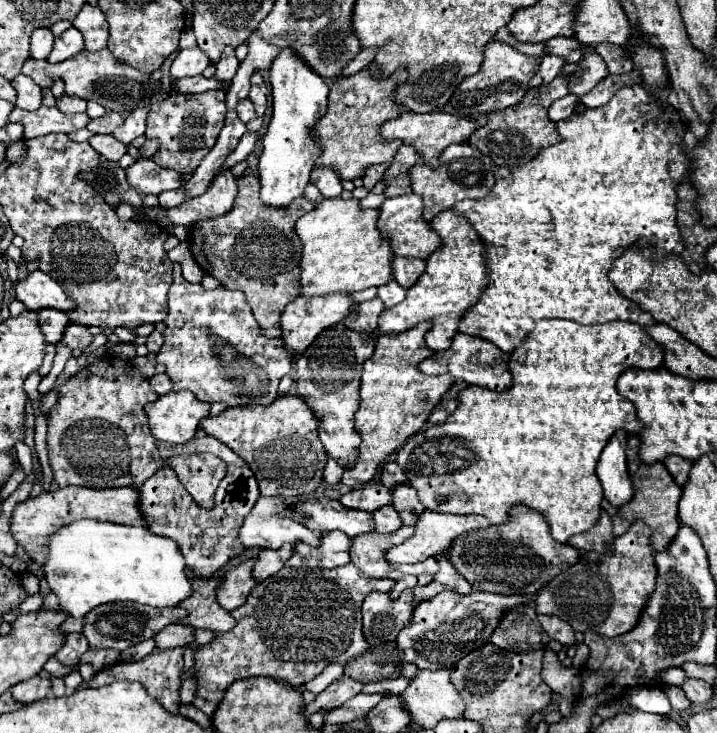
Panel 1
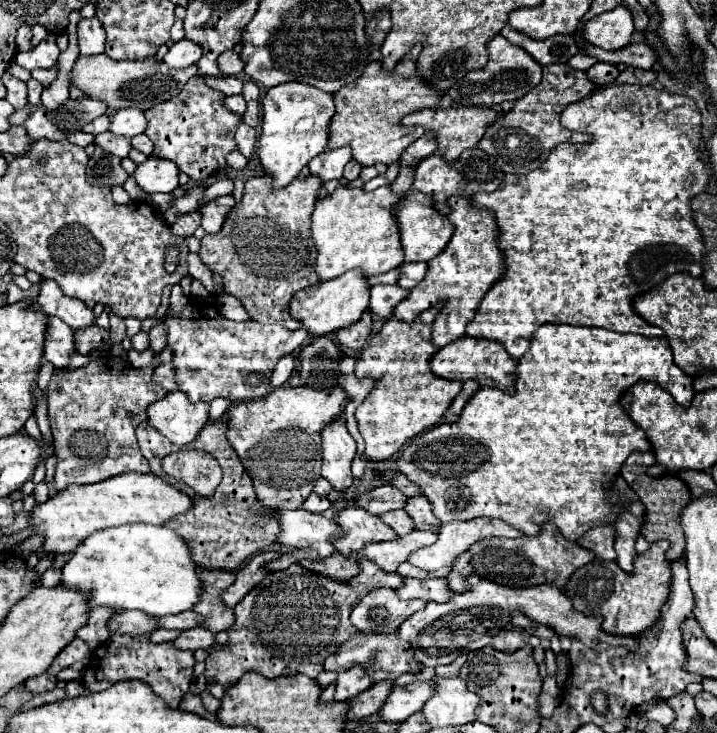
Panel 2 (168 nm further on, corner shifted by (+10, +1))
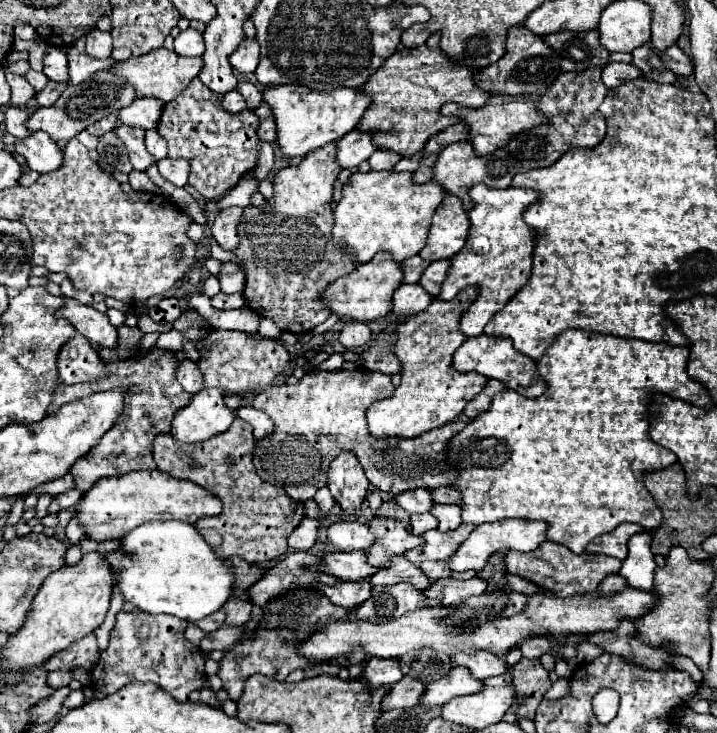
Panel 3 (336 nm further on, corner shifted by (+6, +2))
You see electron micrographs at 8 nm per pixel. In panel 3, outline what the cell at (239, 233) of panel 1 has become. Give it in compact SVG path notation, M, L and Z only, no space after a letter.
M325 145L315 153L309 153L297 167L285 167L275 173L273 177L273 191L275 195L267 199L259 207L247 207L237 227L239 247L231 253L237 255L243 263L245 273L245 305L255 313L273 319L273 323L281 331L289 331L295 335L307 333L319 323L329 317L329 309L319 305L319 293L335 279L351 273L357 263L353 257L343 255L341 249L331 239L333 229L333 209L331 209L331 195L333 183L339 175L341 167L335 161L335 145Z

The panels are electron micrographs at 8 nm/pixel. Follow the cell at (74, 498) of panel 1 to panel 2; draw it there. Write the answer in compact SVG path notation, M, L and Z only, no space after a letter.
M125 472L103 482L85 484L85 486L73 484L67 490L57 492L45 504L37 504L33 508L31 526L35 528L37 534L45 536L43 548L47 554L63 554L63 552L73 552L87 536L95 534L97 530L121 524L133 524L133 522L165 524L173 516L189 510L191 506L193 502L185 492L163 482L153 472L149 474Z

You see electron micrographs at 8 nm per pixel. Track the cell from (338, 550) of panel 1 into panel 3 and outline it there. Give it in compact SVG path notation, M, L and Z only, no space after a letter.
M333 577L333 579L335 579L335 583L333 585L321 585L321 591L335 605L341 605L341 607L361 605L371 595L371 585L367 579L365 581L341 581L337 577Z

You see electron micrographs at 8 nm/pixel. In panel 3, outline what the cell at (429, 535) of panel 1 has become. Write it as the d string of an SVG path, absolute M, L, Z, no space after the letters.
M505 519L505 521L477 525L473 533L469 533L469 537L463 541L463 545L457 547L453 557L449 557L445 563L449 565L449 569L455 571L467 571L467 569L481 571L487 563L487 557L499 549L517 549L517 551L537 549L545 541L545 529L547 529L545 521L529 521L529 519Z

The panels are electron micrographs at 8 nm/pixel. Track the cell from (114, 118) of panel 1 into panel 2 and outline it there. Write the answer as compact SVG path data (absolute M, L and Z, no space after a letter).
M103 114L101 118L97 118L97 120L93 120L91 124L87 124L85 128L83 128L83 132L89 132L89 134L101 134L101 132L107 132L109 130L109 116L107 114Z

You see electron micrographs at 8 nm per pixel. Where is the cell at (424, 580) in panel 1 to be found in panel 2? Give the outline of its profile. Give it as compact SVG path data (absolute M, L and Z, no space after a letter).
M407 578L405 586L399 590L399 598L419 598L425 602L447 602L455 596L455 592L449 588L447 578L415 580Z

